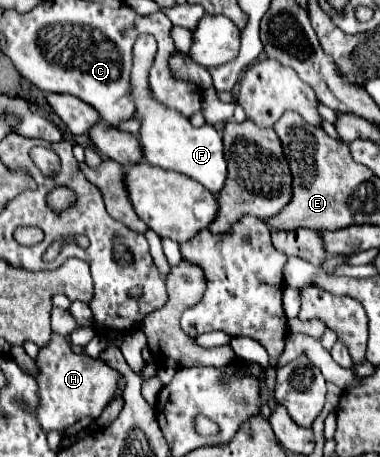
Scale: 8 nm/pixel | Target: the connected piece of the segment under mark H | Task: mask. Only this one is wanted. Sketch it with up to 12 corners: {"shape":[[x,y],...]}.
{"shape":[[61,334],[37,356],[45,432],[73,436],[115,398],[121,372]]}

